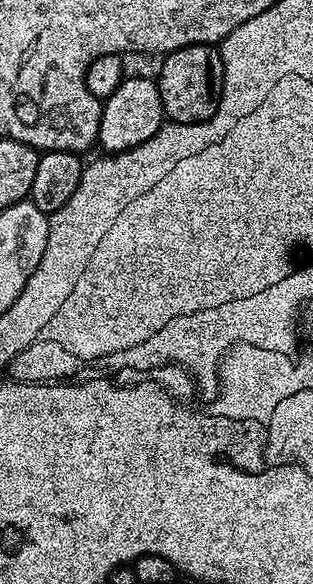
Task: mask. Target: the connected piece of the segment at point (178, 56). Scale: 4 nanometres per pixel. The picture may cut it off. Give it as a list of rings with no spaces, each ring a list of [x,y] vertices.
[[[195,44],[185,48],[172,48],[160,64],[158,85],[164,115],[173,124],[201,124],[218,110],[224,85],[224,67],[219,47]]]

